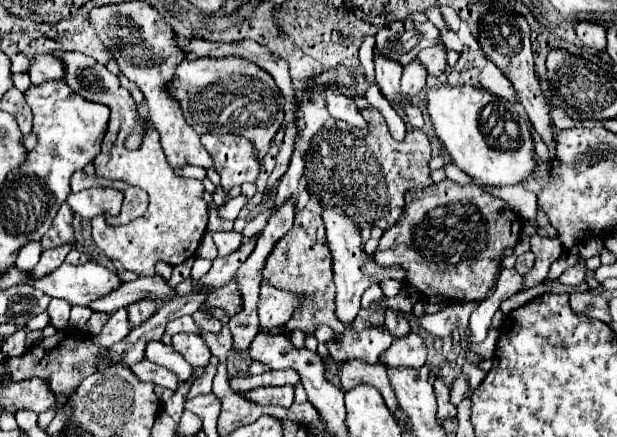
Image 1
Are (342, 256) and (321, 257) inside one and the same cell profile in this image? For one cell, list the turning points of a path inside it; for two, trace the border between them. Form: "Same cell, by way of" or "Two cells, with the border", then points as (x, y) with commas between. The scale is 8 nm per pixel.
Two cells, with the border (325, 227), (327, 245), (329, 246), (332, 255), (334, 282), (336, 287), (335, 315), (339, 318), (339, 321), (341, 321), (345, 329)

